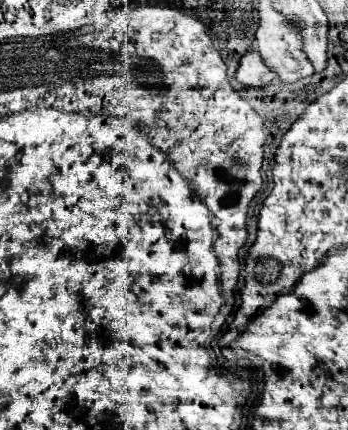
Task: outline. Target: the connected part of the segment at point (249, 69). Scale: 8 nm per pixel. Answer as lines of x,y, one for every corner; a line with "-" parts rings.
255,50
247,52
247,54
241,58
239,70
237,70
237,74
235,74
237,82
239,82
241,86
245,86
245,88
263,88
263,86
267,86
267,84
271,82
273,76
275,76
275,74
267,70
263,58
261,58

